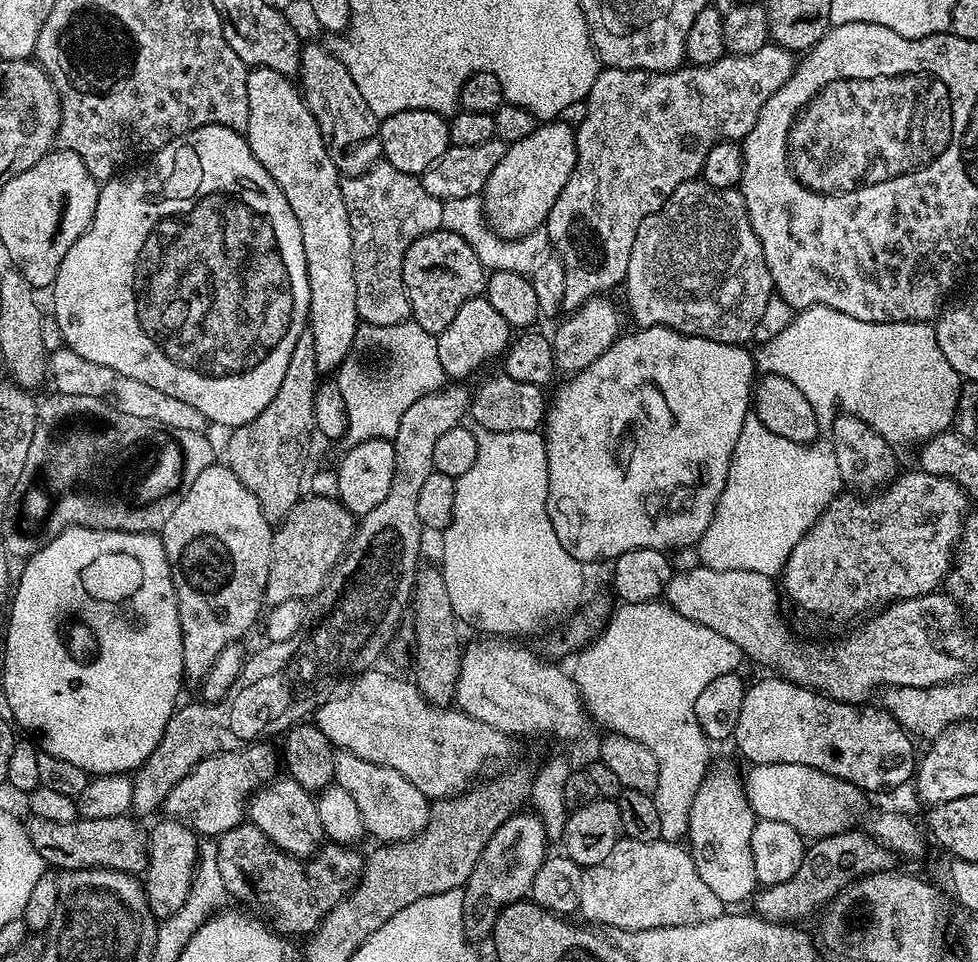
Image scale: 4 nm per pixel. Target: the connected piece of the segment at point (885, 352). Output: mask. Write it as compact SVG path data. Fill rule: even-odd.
M817 306L797 311L782 334L774 334L774 338L763 341L759 345L760 349L755 349L754 359L761 373L773 372L782 378L790 378L790 382L794 382L794 386L798 386L798 390L806 394L817 414L835 413L843 409L845 413L873 425L892 422L892 400L908 400L908 392L912 392L912 380L916 376L916 360L932 360L934 342L938 342L936 330L928 322L858 322L858 318L850 318L850 314Z

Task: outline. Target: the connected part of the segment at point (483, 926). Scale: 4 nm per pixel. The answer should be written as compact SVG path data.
M532 810L515 812L486 842L486 850L478 858L468 883L464 885L464 931L469 937L491 937L492 924L496 915L508 904L523 900L532 891L534 874L538 874L538 866L542 866L545 856L550 852L548 831L540 817Z

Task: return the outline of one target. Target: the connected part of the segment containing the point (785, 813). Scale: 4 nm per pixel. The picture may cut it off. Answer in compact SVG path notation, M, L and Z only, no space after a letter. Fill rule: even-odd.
M754 764L747 769L748 777L743 777L744 793L748 796L750 806L761 820L770 822L786 822L794 826L800 835L805 838L819 838L833 836L839 832L847 832L853 827L856 815L866 799L865 793L858 786L854 786L850 780L839 780L837 776L831 776L821 768L810 766L798 766L797 764Z

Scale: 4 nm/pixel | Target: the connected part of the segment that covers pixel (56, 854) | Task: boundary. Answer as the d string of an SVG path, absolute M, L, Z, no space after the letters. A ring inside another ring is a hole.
M29 815L26 820L28 837L34 842L34 850L42 854L45 865L56 867L56 870L71 870L73 868L109 868L119 872L143 873L148 867L148 838L145 829L135 824L135 819L128 820L127 815L114 818L90 818L89 820L77 818L74 822L55 824L46 822L46 818Z

